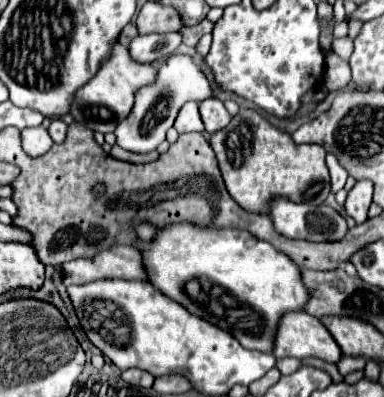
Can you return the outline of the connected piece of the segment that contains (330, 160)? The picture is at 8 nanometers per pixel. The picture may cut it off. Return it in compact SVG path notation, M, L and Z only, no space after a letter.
M332 152L326 154L326 164L328 164L330 174L331 192L338 192L340 188L344 188L348 172L338 164L338 160L336 160L336 156Z

